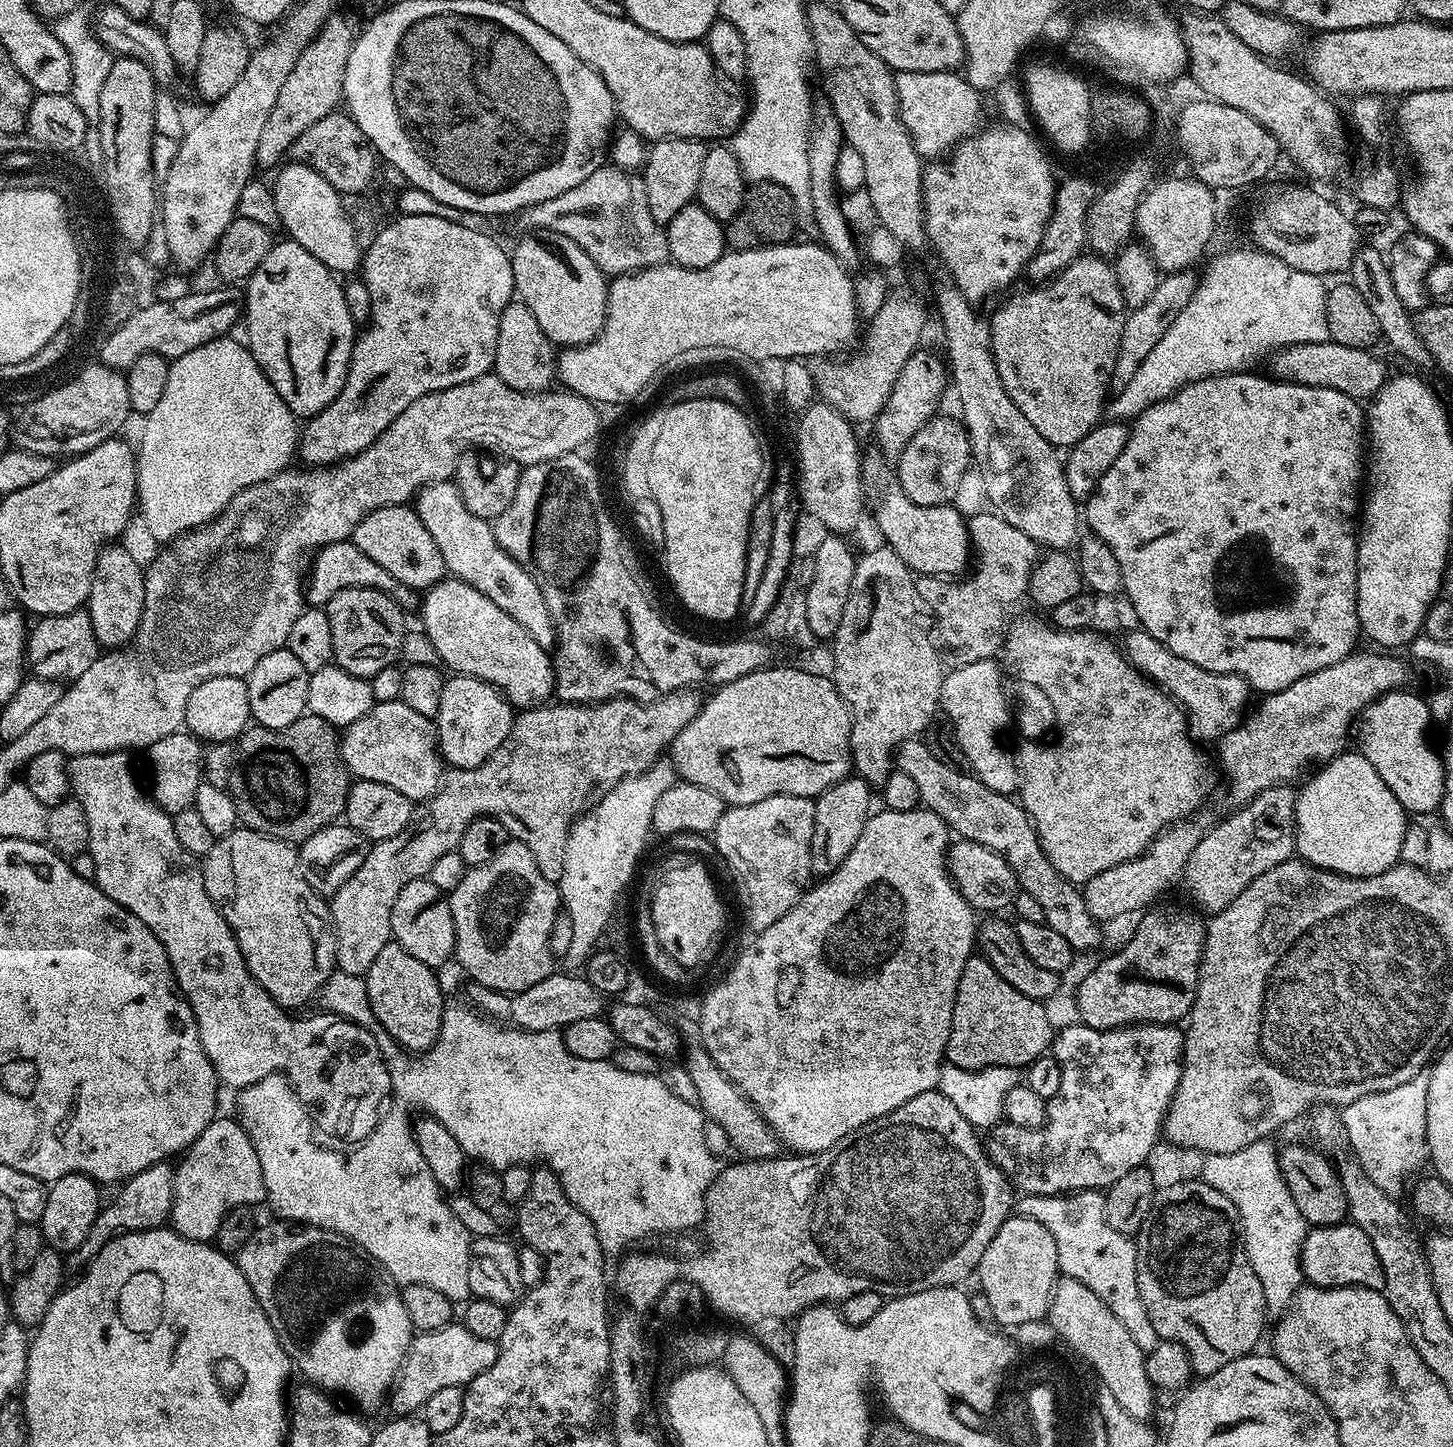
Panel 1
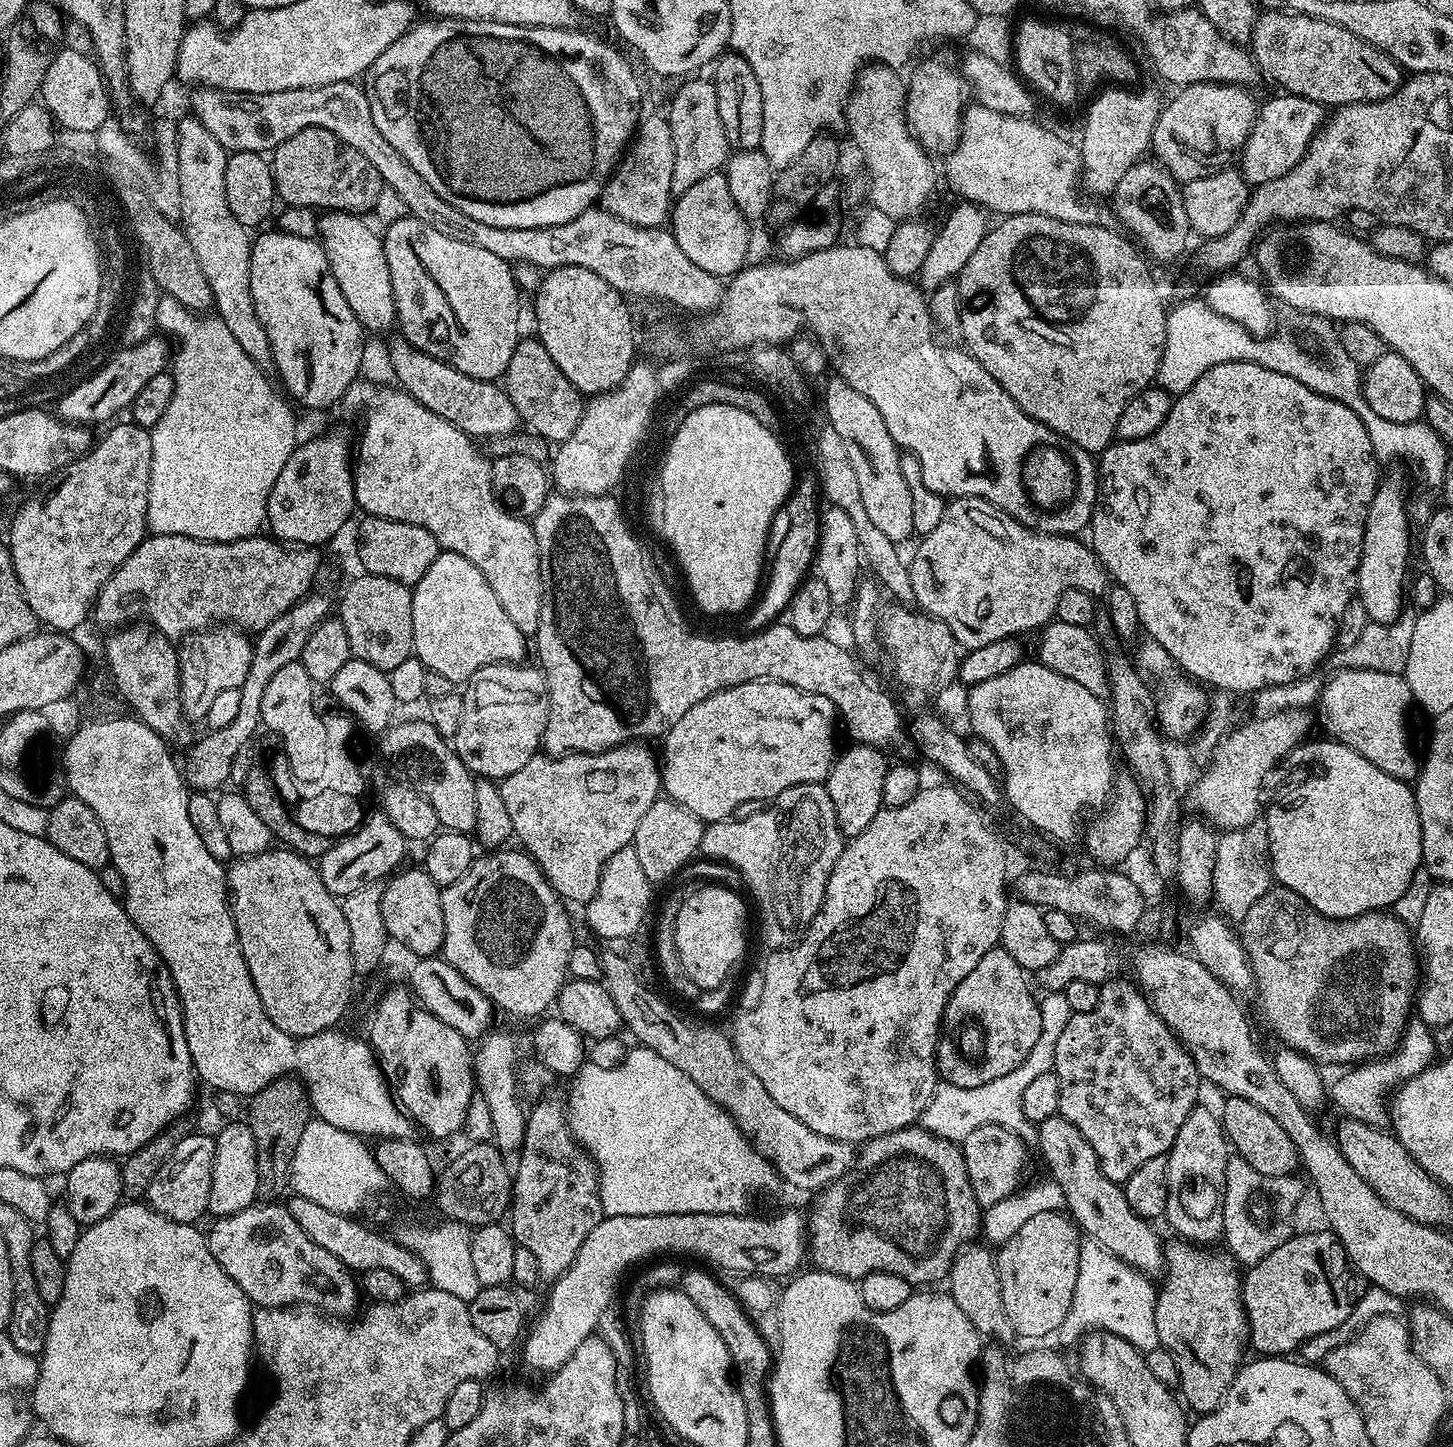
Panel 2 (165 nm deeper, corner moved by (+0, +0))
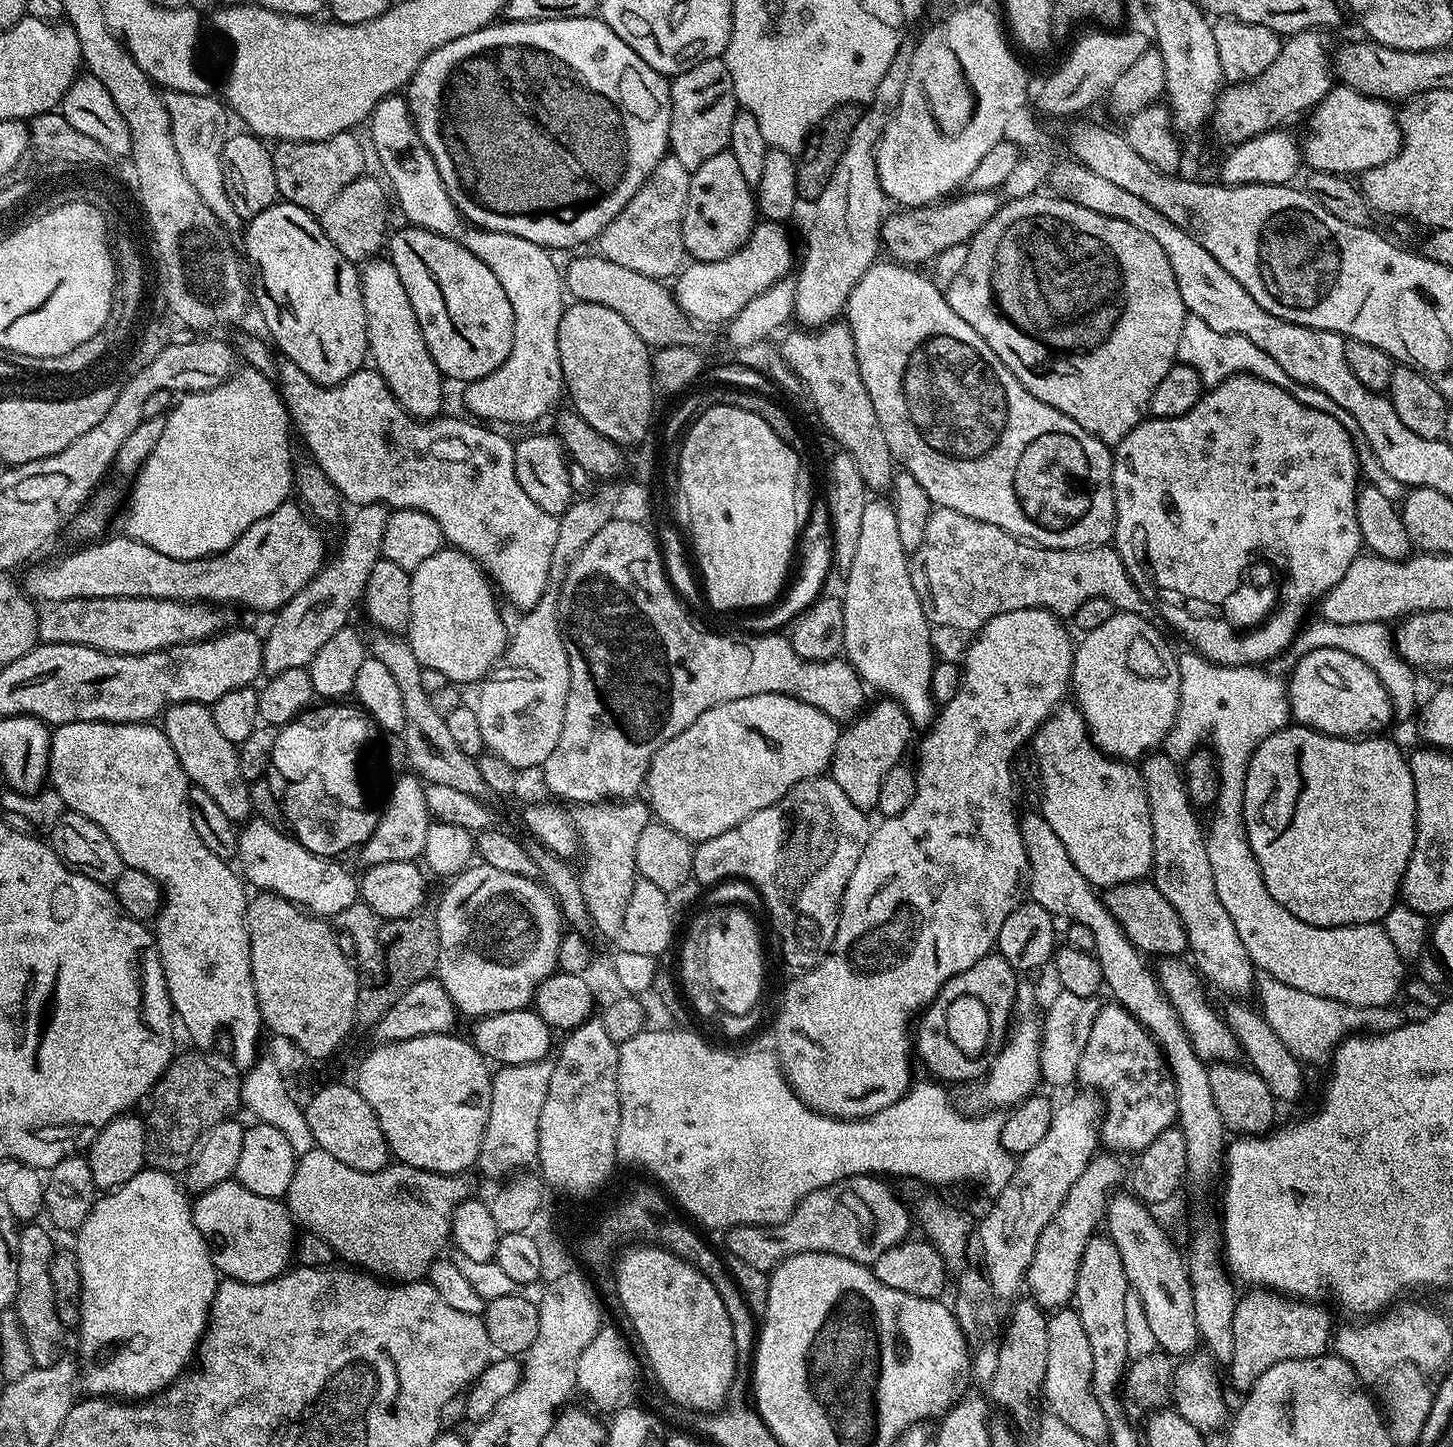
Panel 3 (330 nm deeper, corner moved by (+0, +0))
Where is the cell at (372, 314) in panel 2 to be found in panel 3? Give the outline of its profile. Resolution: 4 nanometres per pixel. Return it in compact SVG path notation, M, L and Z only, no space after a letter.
M380 259L368 260L360 272L370 360L394 398L411 416L418 420L431 420L441 415L445 381L426 346L426 338L422 338L414 306L410 306L410 298L406 298L398 270L394 270L391 259Z

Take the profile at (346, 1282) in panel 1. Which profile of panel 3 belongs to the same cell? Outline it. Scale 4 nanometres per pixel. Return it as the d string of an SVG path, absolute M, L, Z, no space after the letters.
M231 1179L199 1193L191 1206L194 1226L198 1226L221 1277L261 1284L278 1278L293 1263L298 1228L283 1199L254 1194Z

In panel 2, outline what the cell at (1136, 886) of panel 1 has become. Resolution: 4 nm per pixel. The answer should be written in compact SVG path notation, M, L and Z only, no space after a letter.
M1299 708L1260 714L1255 717L1257 720L1248 720L1241 728L1236 726L1225 732L1216 749L1212 751L1210 759L1203 765L1204 773L1193 782L1192 789L1188 792L1188 800L1196 811L1193 813L1199 814L1216 830L1244 830L1247 829L1247 824L1252 824L1255 820L1257 823L1262 812L1260 787L1263 786L1268 771L1307 734L1307 714L1307 711Z

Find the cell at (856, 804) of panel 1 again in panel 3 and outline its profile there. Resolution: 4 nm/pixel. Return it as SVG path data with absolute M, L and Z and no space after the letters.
M880 698L870 708L841 731L830 765L830 779L842 786L846 798L850 798L854 806L865 810L875 809L878 794L882 790L882 778L886 778L894 765L901 763L903 756L900 755L903 754L908 739L914 735L910 718L897 700Z

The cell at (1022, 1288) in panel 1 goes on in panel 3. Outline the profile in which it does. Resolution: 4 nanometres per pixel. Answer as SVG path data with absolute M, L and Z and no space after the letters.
M1107 1150L1093 1156L1088 1169L1080 1175L1078 1182L1070 1186L1070 1194L1058 1206L1058 1214L1042 1230L1038 1238L1038 1246L1034 1250L1034 1258L1028 1267L1026 1288L1029 1288L1031 1299L1045 1310L1065 1307L1074 1294L1074 1286L1078 1282L1078 1266L1082 1262L1082 1254L1086 1250L1086 1242L1097 1235L1099 1226L1105 1219L1110 1203L1110 1194L1117 1191L1120 1183L1126 1180L1126 1164L1119 1155Z

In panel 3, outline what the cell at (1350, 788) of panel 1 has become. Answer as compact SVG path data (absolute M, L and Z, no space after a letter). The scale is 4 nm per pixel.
M1285 726L1262 741L1250 758L1246 770L1248 789L1244 792L1244 825L1250 850L1262 870L1266 890L1274 894L1274 902L1286 906L1286 910L1290 910L1294 918L1302 918L1302 922L1319 928L1341 928L1347 924L1380 922L1401 895L1406 866L1410 862L1416 837L1416 795L1406 752L1386 737L1384 734L1369 734L1363 738L1328 736L1325 732L1316 732L1312 728Z

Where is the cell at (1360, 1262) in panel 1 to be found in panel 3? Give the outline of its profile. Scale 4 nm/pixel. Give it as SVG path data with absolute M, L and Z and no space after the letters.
M1248 1290L1239 1297L1234 1310L1234 1358L1226 1365L1226 1376L1232 1379L1234 1387L1240 1394L1247 1394L1252 1384L1270 1370L1270 1366L1278 1366L1278 1362L1305 1360L1311 1356L1322 1356L1329 1351L1330 1341L1334 1336L1332 1316L1320 1302L1309 1302L1289 1298L1275 1290Z

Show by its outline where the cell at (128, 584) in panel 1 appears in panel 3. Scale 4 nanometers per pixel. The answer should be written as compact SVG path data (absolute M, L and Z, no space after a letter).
M170 704L162 713L162 727L189 781L206 790L226 813L226 818L234 822L247 821L254 812L250 784L240 769L237 745L231 744L218 731L211 707L207 704Z

